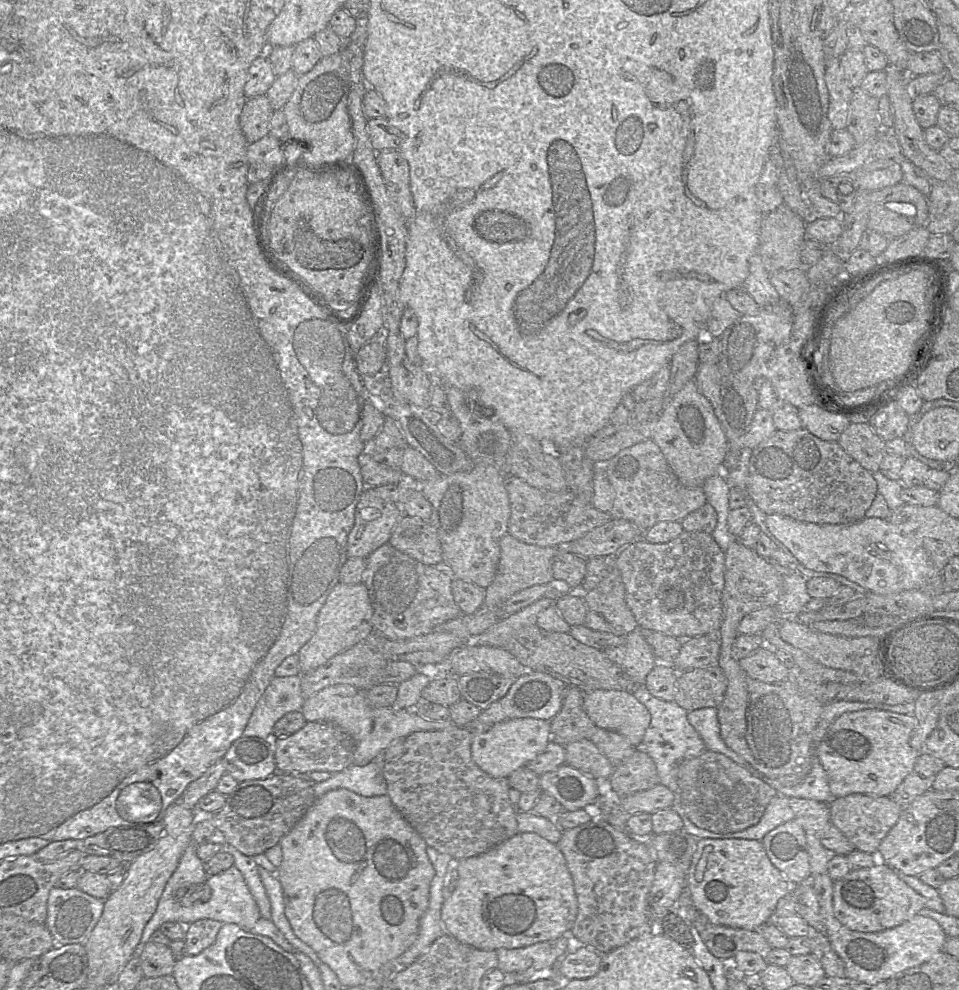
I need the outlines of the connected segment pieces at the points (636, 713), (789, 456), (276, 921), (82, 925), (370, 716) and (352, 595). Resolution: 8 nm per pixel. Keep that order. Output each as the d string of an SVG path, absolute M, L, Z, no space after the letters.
M632 691L584 693L584 711L596 727L621 734L637 748L641 747L651 720L648 709Z
M805 428L775 430L752 449L747 477L748 495L766 514L789 516L816 524L849 524L865 518L877 491L873 474L848 455L837 441L825 441Z
M258 866L258 870L262 883L265 887L266 893L270 900L270 905L271 905L270 920L282 932L282 934L285 936L288 942L296 950L308 956L312 960L312 962L315 961L318 966L325 964L321 961L316 952L310 946L305 944L294 934L291 925L285 916L283 891L279 880L275 876L272 876L262 867Z
M53 887L47 901L46 926L55 946L85 944L99 921L104 900L95 898L78 888Z
M344 684L324 688L311 697L306 698L301 712L307 722L332 722L352 737L355 743L353 766L369 764L382 750L395 741L405 739L412 733L439 731L454 726L450 719L446 721L431 721L405 709L372 707L367 700L364 690Z
M362 582L354 585L338 583L318 613L313 636L297 653L301 675L317 669L335 655L366 638L373 631L372 614L368 591Z

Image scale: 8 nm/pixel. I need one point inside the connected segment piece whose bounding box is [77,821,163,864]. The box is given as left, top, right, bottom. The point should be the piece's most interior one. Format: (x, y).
(125, 844)

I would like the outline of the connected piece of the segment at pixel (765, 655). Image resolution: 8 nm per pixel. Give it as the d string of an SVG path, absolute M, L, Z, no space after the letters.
M765 644L739 660L739 663L751 678L765 683L784 681L792 672L779 661L774 650Z

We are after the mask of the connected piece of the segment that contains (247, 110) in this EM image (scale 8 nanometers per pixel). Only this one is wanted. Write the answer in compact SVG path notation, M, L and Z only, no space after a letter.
M266 95L247 99L239 121L248 144L253 144L269 134L273 112Z

